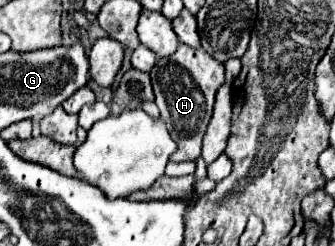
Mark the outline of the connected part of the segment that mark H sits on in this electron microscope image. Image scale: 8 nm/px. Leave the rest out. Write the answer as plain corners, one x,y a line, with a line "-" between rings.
180,43
174,55
156,61
156,65
150,71
150,79
156,95
156,105
160,109
160,117
164,119
172,139
178,145
170,161
194,161
200,155
202,137
212,117
214,95
224,83
224,65
218,65
218,61
214,61
204,49
192,49

